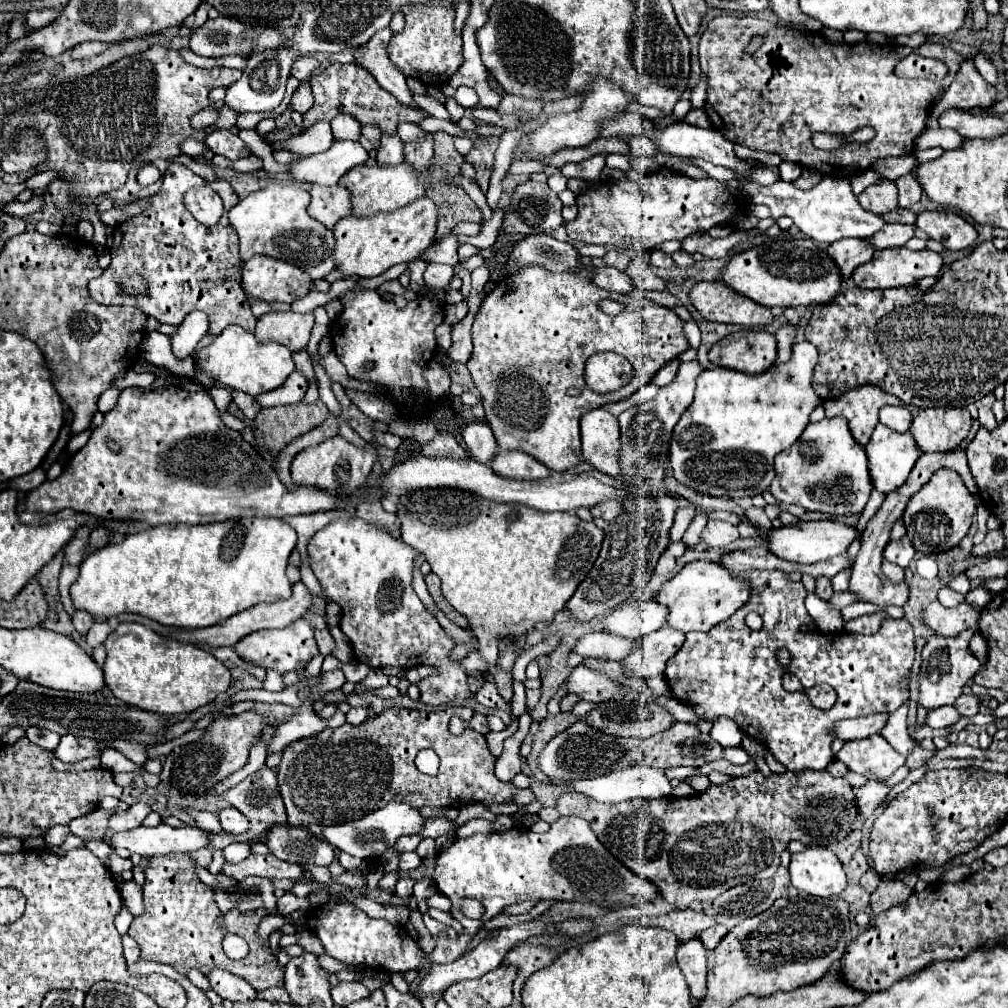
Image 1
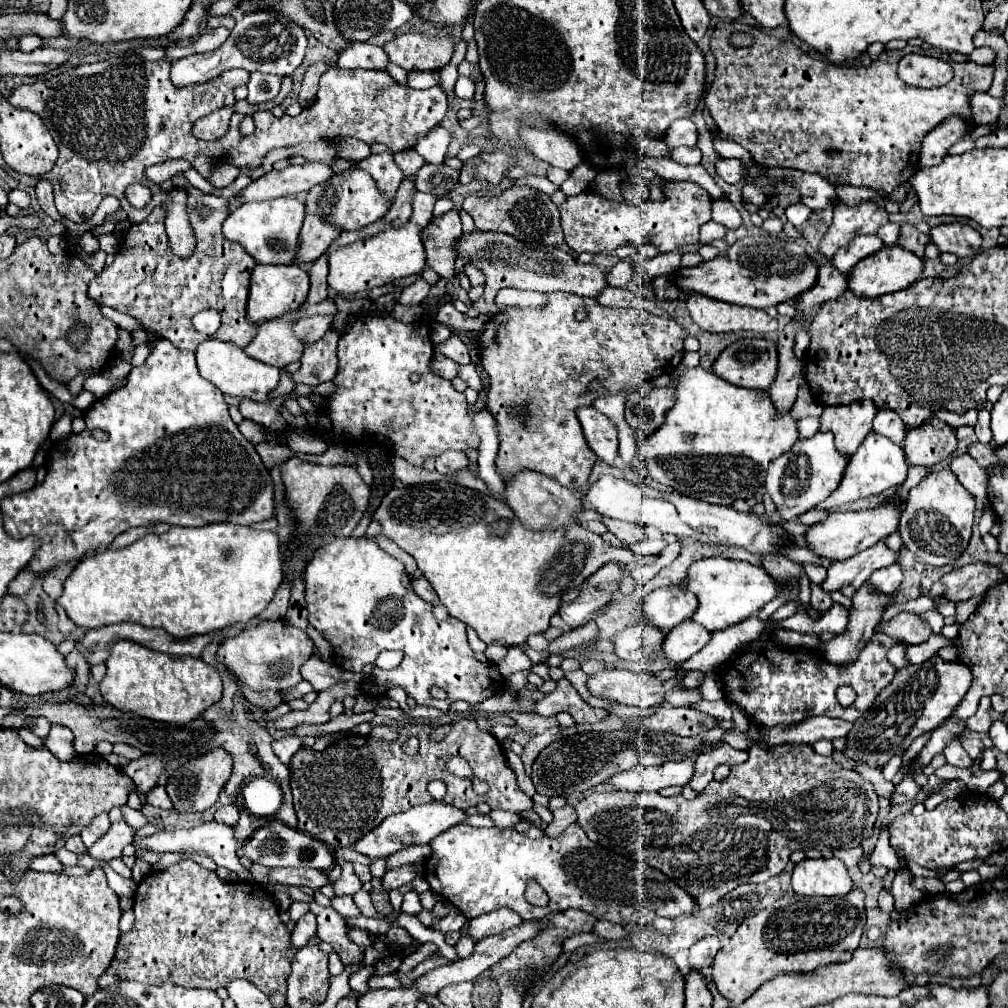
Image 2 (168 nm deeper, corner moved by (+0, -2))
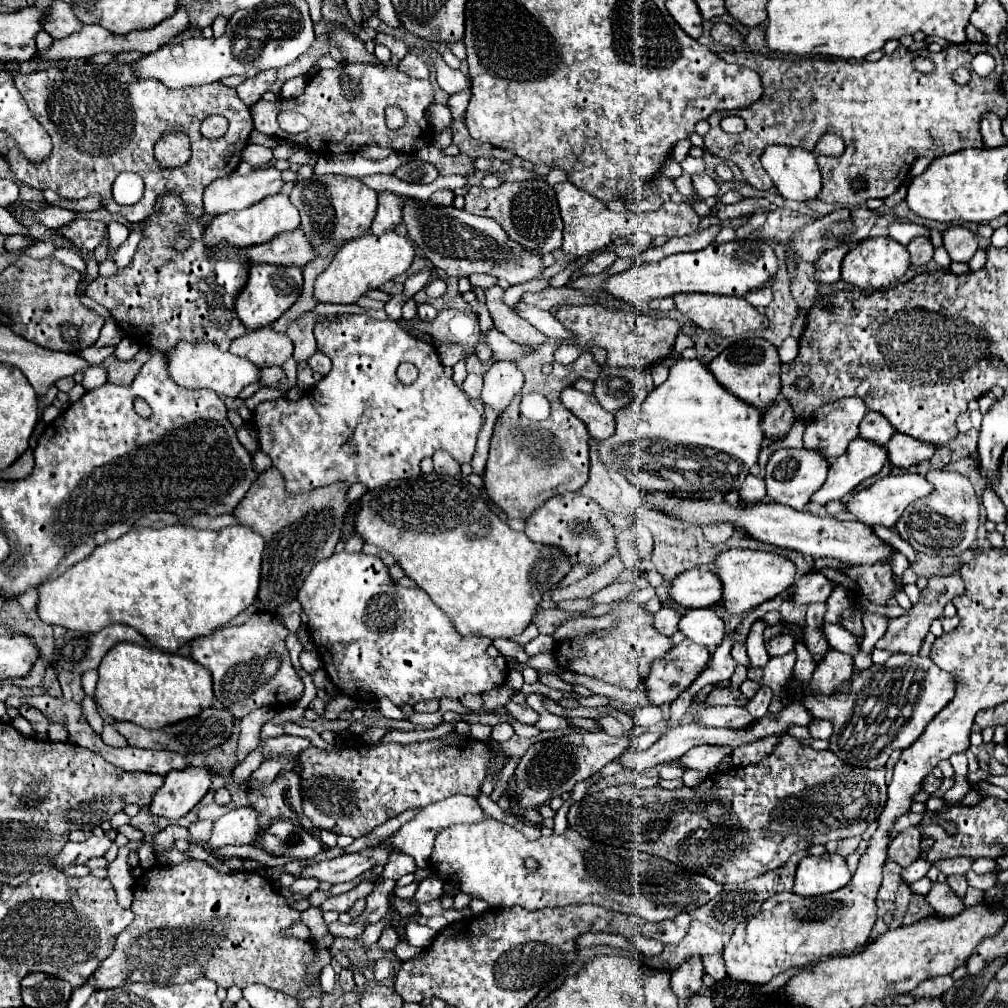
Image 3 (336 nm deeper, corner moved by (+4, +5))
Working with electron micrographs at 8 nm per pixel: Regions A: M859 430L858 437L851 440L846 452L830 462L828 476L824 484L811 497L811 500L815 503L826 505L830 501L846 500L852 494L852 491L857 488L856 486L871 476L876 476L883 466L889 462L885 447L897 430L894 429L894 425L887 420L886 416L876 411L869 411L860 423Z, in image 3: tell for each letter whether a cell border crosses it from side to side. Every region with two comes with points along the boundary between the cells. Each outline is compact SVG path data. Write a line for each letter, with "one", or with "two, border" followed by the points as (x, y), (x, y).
A: two, border (858, 435), (877, 441), (884, 447)

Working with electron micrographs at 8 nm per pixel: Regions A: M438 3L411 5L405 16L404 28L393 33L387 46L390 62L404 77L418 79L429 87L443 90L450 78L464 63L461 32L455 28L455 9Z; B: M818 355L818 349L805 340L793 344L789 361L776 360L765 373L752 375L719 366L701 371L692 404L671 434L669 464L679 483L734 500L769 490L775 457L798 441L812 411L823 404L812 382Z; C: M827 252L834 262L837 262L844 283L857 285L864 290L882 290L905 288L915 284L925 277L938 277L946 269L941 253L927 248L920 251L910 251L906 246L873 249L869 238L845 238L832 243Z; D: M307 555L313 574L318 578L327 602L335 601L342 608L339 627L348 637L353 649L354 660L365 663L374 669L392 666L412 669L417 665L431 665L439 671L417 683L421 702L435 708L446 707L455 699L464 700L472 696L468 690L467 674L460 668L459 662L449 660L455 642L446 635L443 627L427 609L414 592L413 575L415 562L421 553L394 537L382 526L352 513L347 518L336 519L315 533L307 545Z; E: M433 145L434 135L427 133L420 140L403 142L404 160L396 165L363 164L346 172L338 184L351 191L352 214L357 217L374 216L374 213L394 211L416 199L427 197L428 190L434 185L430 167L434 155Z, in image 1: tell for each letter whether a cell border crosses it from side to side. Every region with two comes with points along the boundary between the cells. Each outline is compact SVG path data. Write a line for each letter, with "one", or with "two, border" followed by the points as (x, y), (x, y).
A: one
B: one
C: two, border (875, 250), (869, 260), (860, 264), (851, 273), (851, 280)
D: one
E: two, border (404, 160), (418, 170), (429, 166)

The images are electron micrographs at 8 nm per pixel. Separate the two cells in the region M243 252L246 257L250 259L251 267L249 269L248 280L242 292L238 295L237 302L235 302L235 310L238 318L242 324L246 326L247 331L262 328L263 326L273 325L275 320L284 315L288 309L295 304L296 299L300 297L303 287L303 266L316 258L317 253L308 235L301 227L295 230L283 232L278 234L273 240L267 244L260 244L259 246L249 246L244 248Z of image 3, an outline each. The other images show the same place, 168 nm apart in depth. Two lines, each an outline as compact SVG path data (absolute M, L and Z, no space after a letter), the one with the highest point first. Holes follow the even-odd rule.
M301 227L278 234L267 244L244 248L243 252L250 259L252 266L253 264L275 264L298 266L301 269L317 256L316 249Z
M253 264L249 269L248 280L235 302L235 310L247 331L273 325L300 297L303 287L303 269L298 266L275 264Z

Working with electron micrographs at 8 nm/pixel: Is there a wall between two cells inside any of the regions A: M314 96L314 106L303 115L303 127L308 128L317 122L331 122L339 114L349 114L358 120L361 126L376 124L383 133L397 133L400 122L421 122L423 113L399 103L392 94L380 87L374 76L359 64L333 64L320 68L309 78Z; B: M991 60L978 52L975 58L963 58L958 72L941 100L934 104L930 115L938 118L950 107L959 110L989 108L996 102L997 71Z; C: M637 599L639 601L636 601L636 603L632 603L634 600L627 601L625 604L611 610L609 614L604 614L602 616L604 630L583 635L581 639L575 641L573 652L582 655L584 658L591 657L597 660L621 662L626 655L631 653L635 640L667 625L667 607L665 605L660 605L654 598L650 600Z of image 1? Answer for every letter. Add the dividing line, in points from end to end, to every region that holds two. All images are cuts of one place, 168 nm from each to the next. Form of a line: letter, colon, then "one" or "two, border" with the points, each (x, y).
A: one
B: two, border (974, 58), (977, 71), (994, 86)
C: two, border (603, 631), (619, 636), (634, 640)

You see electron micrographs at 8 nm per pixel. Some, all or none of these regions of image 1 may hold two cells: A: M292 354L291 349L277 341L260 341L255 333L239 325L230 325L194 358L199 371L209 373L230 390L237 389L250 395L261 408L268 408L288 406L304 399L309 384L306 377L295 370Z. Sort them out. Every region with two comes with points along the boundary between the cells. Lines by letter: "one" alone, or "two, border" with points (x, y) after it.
A: two, border (295, 370), (276, 388), (262, 392), (253, 398)

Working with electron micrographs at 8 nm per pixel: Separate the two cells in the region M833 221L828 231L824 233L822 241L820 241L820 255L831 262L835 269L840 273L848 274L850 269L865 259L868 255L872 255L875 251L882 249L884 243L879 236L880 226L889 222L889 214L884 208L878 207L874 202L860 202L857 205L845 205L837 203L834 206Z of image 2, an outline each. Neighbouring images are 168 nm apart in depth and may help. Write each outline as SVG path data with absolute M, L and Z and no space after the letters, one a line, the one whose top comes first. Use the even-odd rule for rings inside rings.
M871 201L852 206L838 202L833 213L832 224L819 244L820 255L829 261L852 239L859 235L875 235L880 226L889 222L888 212Z
M878 233L875 235L859 235L845 247L838 249L830 262L840 273L848 274L858 261L872 255L882 247L884 247L884 243Z

